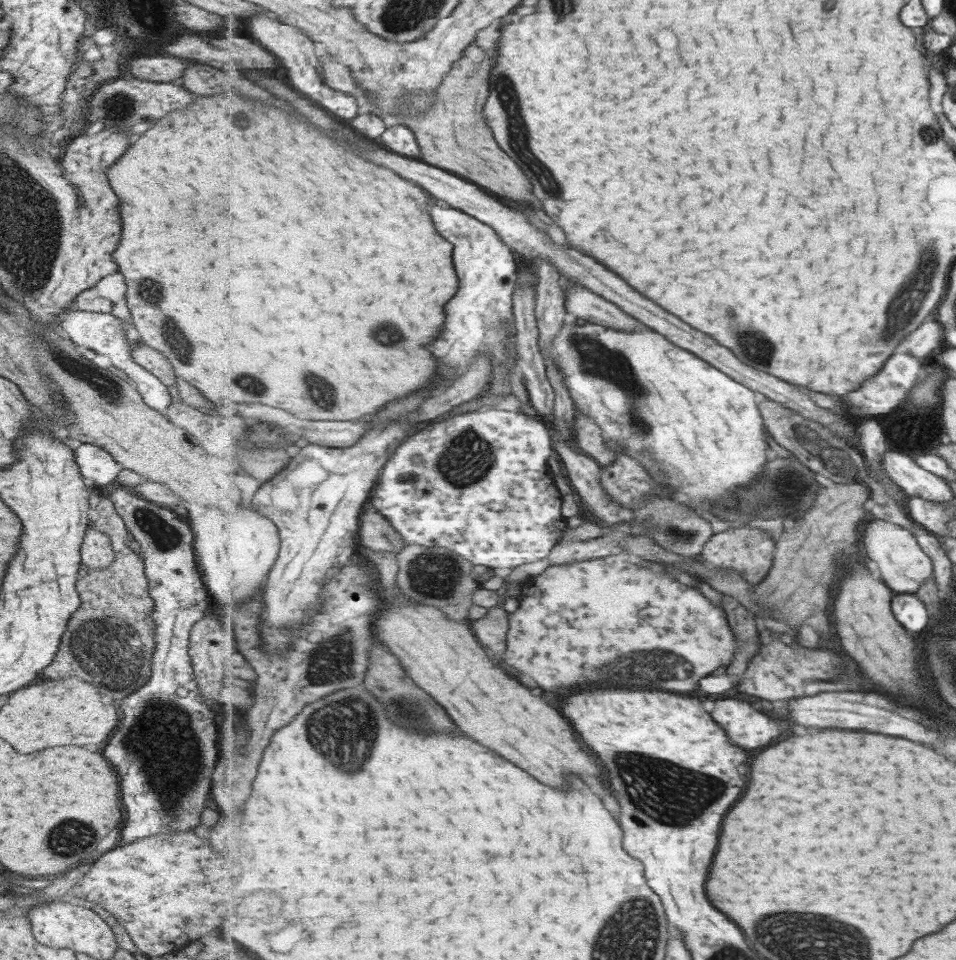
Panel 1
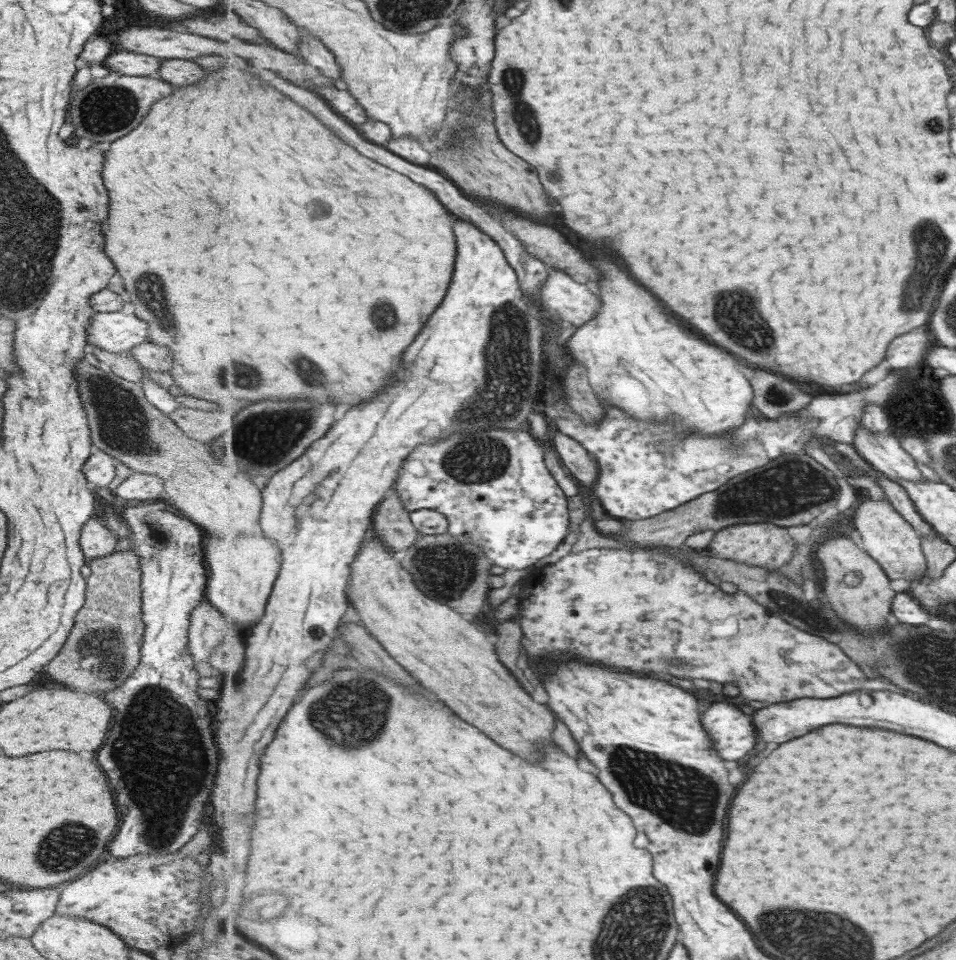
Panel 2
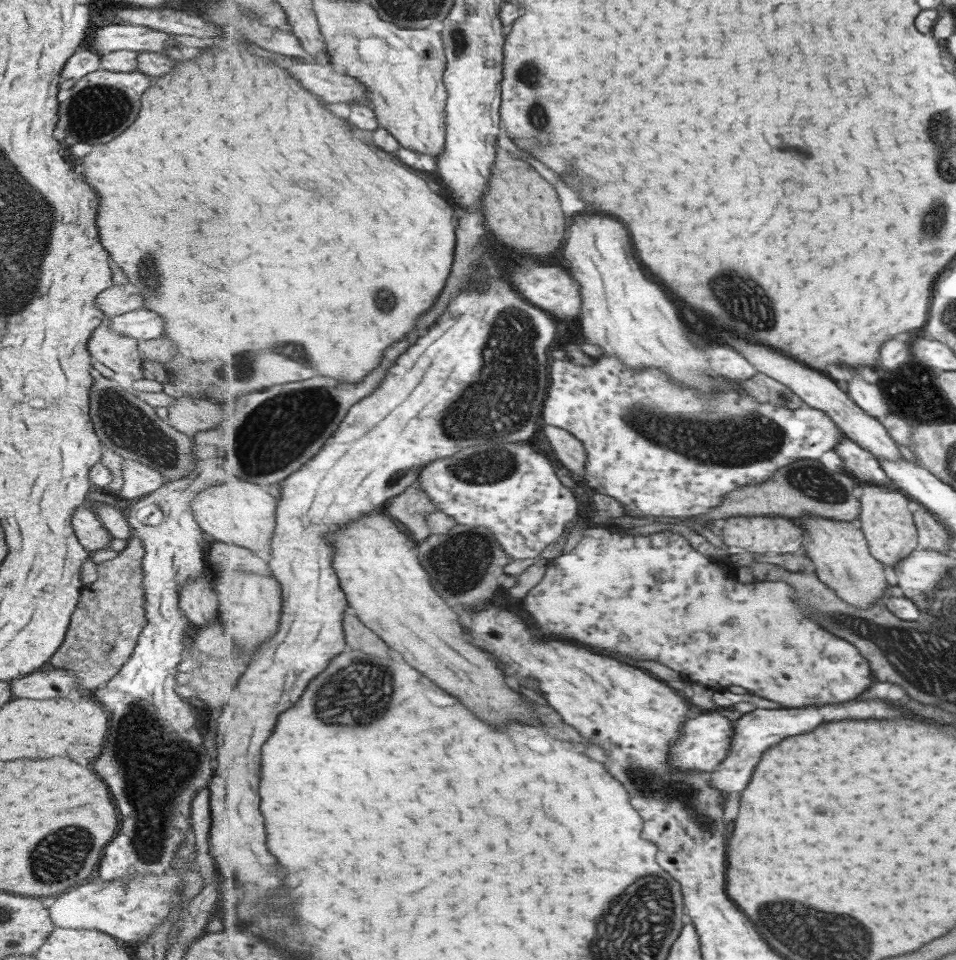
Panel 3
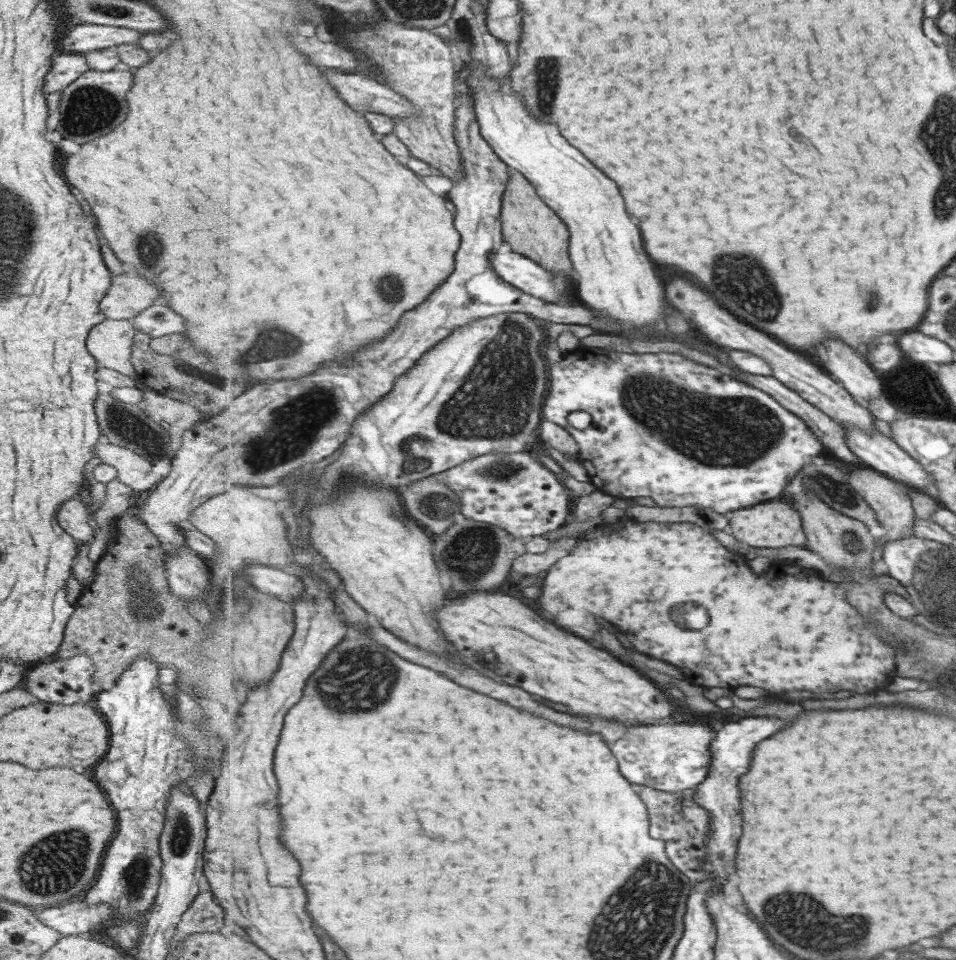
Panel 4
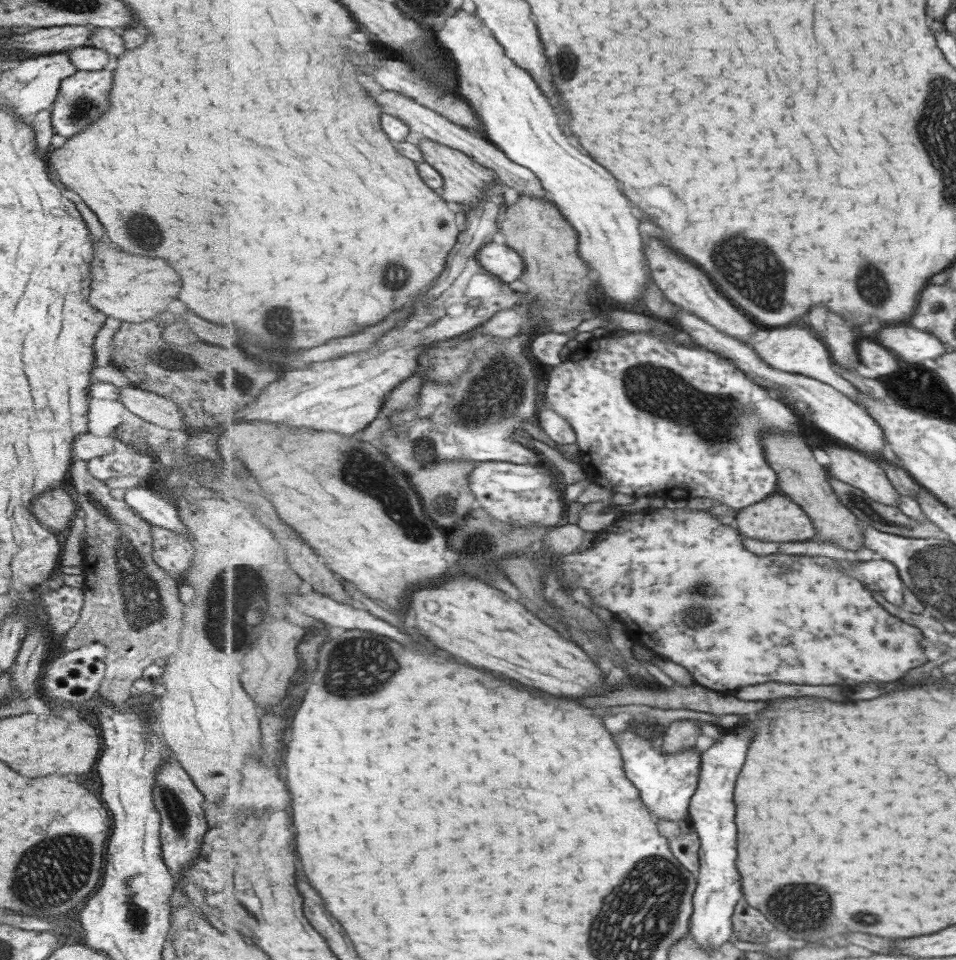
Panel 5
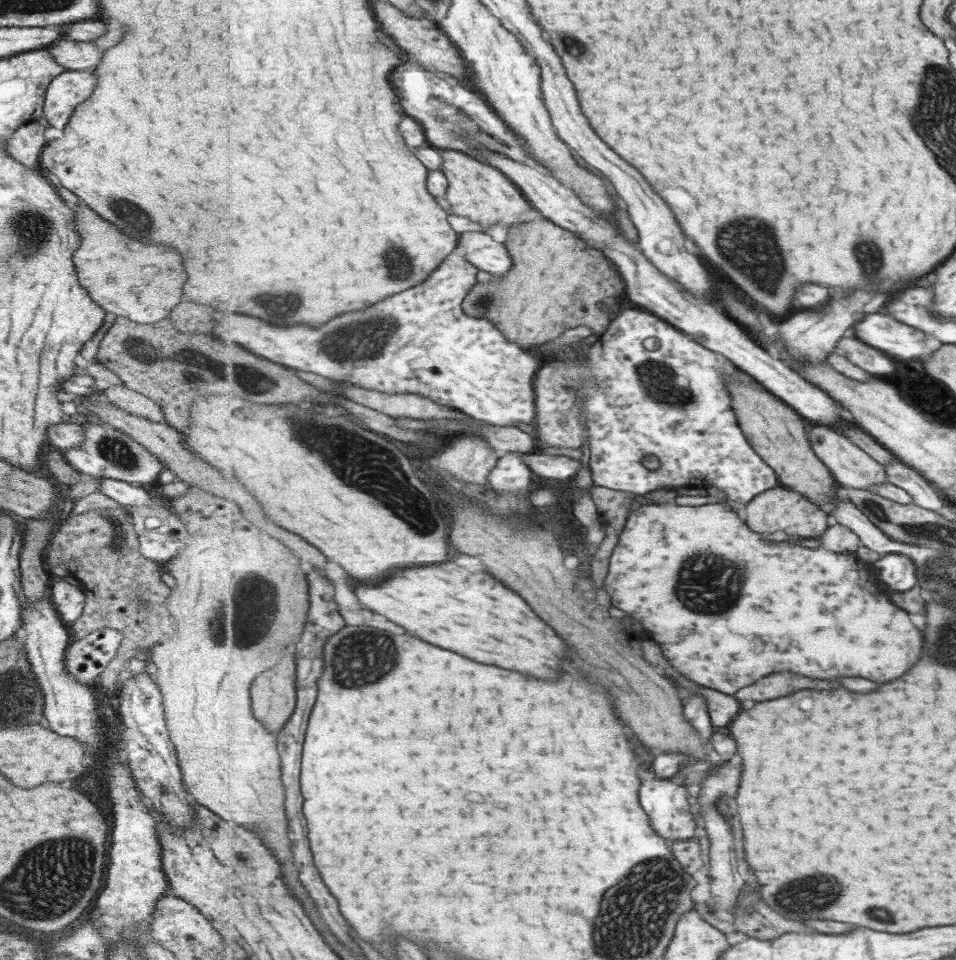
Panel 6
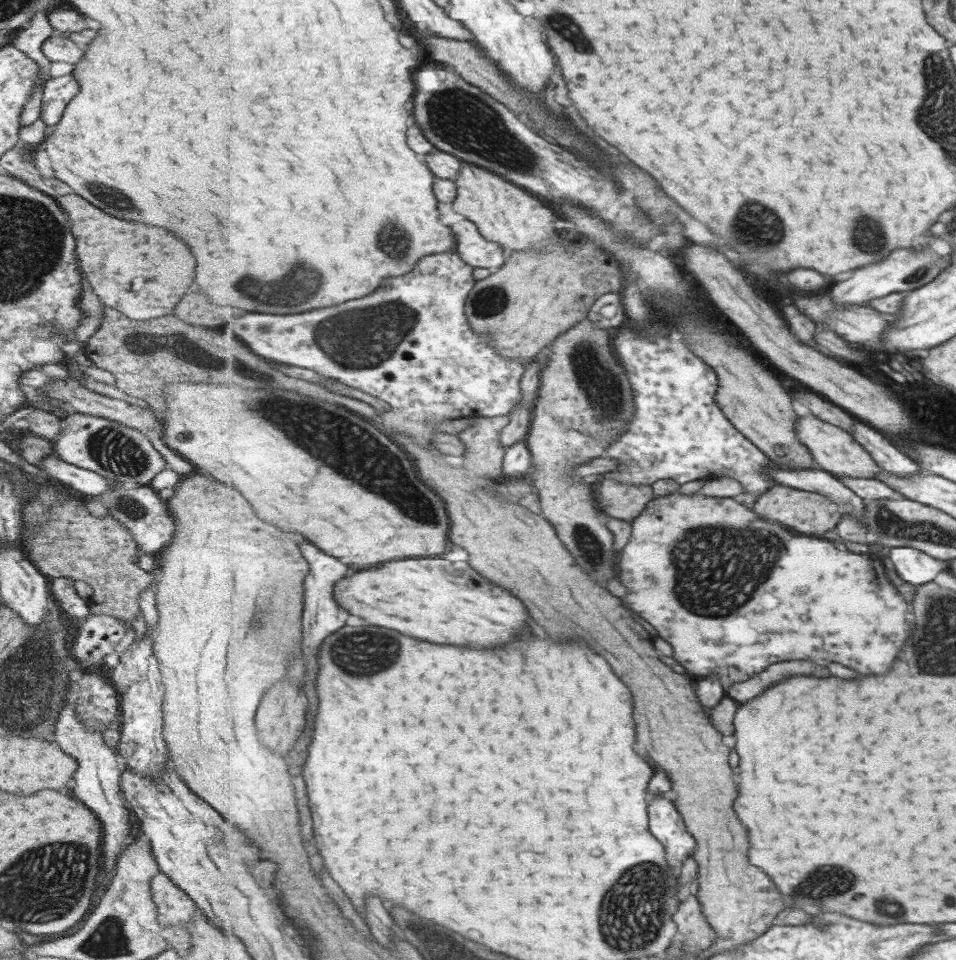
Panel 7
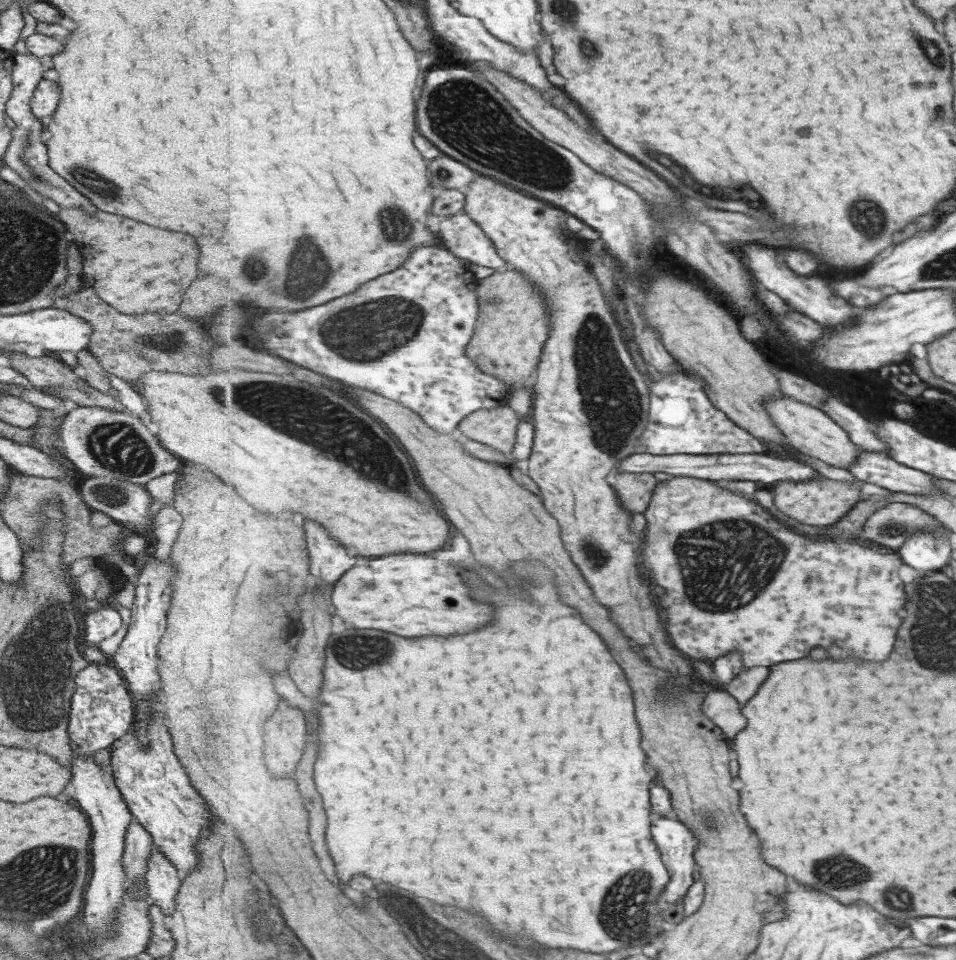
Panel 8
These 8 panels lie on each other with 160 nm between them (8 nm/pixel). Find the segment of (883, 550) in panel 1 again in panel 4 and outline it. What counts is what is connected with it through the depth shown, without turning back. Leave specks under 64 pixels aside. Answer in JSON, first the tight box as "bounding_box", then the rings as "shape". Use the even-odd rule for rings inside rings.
{"bounding_box":[846,466,915,562],"shape":[[[853,466],[853,470],[846,477],[857,489],[857,492],[874,508],[880,523],[885,528],[885,535],[875,540],[875,552],[873,552],[873,562],[883,558],[883,548],[885,544],[892,543],[893,540],[905,540],[909,536],[914,536],[913,528],[915,513],[912,509],[911,496],[905,488],[897,481],[890,479],[887,475],[872,467]]]}

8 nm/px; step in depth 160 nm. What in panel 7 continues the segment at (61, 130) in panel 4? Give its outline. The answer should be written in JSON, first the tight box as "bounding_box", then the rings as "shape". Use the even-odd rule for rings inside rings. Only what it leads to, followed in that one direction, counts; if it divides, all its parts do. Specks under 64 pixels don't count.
{"bounding_box":[39,73,79,126],"shape":[[[71,73],[57,78],[49,77],[42,86],[39,118],[48,126],[55,124],[77,90],[79,85]]]}

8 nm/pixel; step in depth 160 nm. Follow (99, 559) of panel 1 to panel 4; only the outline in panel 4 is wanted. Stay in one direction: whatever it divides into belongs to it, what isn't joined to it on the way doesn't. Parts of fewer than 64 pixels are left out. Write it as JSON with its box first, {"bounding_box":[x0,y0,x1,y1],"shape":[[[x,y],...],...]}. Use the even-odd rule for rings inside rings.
{"bounding_box":[56,498,94,544],"shape":[[[71,498],[56,510],[56,523],[79,544],[93,540],[94,530],[87,523],[89,507],[84,498]]]}

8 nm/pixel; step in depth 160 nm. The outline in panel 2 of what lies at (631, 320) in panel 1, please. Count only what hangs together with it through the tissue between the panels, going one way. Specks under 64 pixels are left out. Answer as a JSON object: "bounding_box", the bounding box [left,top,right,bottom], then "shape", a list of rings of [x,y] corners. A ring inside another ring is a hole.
{"bounding_box":[540,268,603,327],"shape":[[[551,268],[550,277],[541,287],[540,302],[542,310],[555,314],[566,323],[580,327],[589,322],[599,312],[603,302],[603,295],[593,294],[587,284],[580,284],[573,280],[569,273]]]}

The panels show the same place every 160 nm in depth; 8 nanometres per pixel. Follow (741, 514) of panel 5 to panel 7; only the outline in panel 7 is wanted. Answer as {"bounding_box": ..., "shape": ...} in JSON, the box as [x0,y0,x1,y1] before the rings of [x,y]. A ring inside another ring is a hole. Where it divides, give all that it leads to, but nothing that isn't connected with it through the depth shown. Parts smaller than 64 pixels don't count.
{"bounding_box":[755,484,845,535],"shape":[[[781,484],[776,486],[777,488],[768,490],[767,494],[763,493],[763,496],[759,498],[759,502],[755,504],[755,512],[761,514],[761,518],[773,520],[796,533],[821,535],[824,532],[837,528],[840,520],[845,515],[841,512],[840,506],[834,503],[828,496],[818,492],[797,490]]]}

